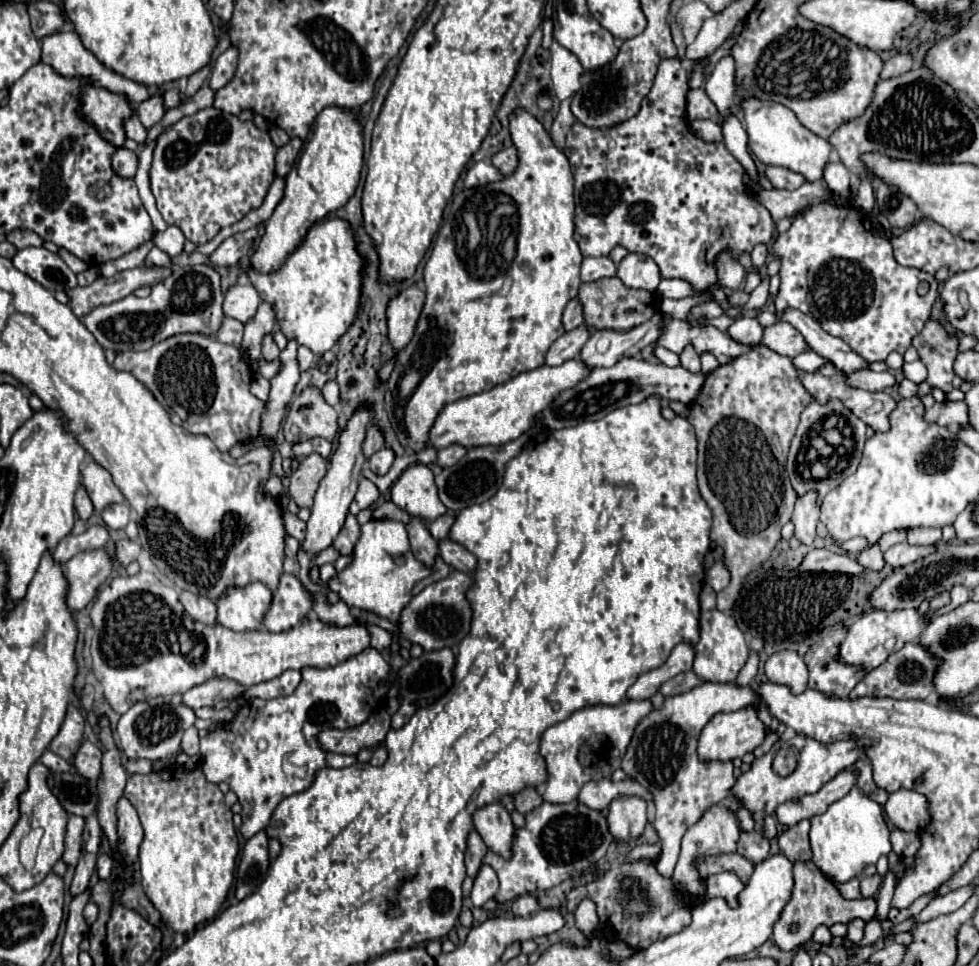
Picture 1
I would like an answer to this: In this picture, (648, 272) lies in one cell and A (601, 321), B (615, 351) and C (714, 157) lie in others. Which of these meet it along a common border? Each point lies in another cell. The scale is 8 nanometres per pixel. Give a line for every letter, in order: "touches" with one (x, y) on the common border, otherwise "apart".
A: touches (633, 287)
B: apart
C: touches (651, 258)

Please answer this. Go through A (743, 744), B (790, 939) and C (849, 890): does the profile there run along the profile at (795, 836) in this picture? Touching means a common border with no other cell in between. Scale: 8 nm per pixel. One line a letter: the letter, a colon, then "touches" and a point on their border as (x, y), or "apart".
A: apart
B: touches (802, 860)
C: apart

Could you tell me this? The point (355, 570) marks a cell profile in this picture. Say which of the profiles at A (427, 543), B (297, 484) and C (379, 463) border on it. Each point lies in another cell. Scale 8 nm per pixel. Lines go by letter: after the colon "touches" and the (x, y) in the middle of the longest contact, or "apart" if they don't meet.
A: touches (411, 549)
B: apart
C: apart

